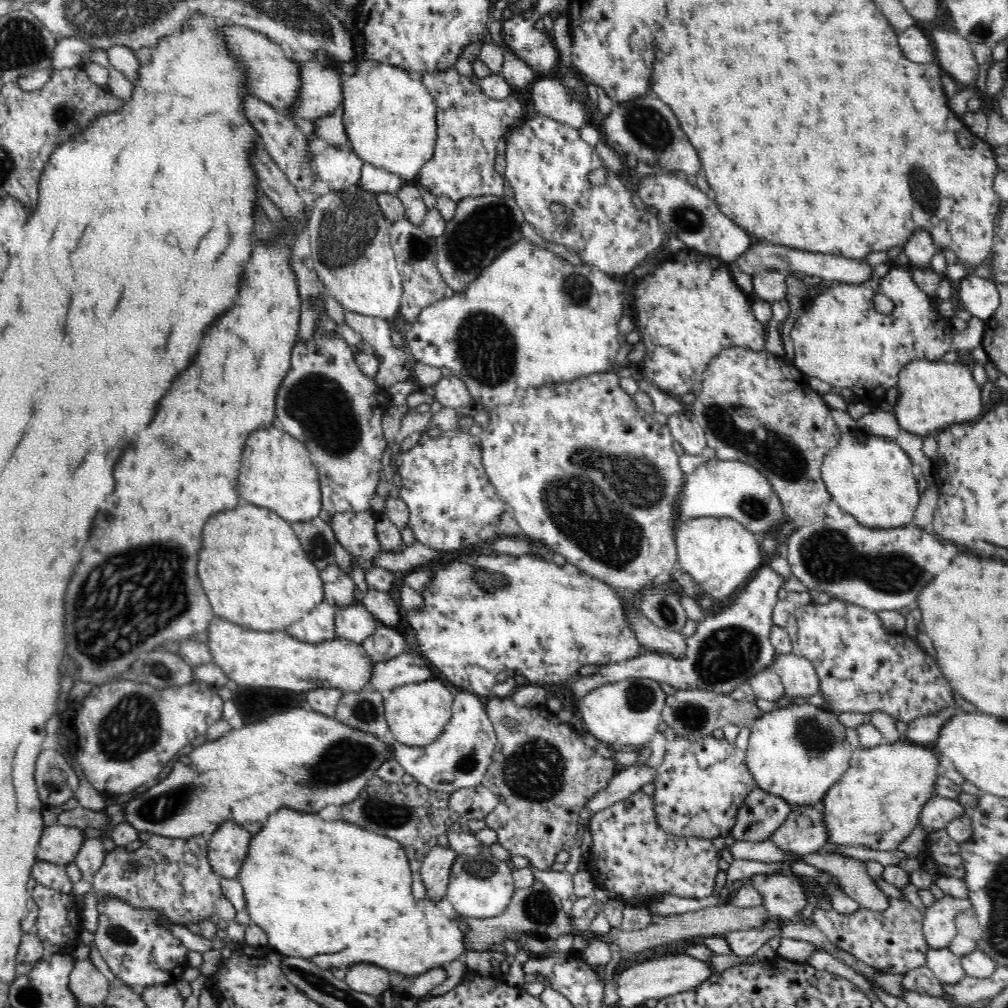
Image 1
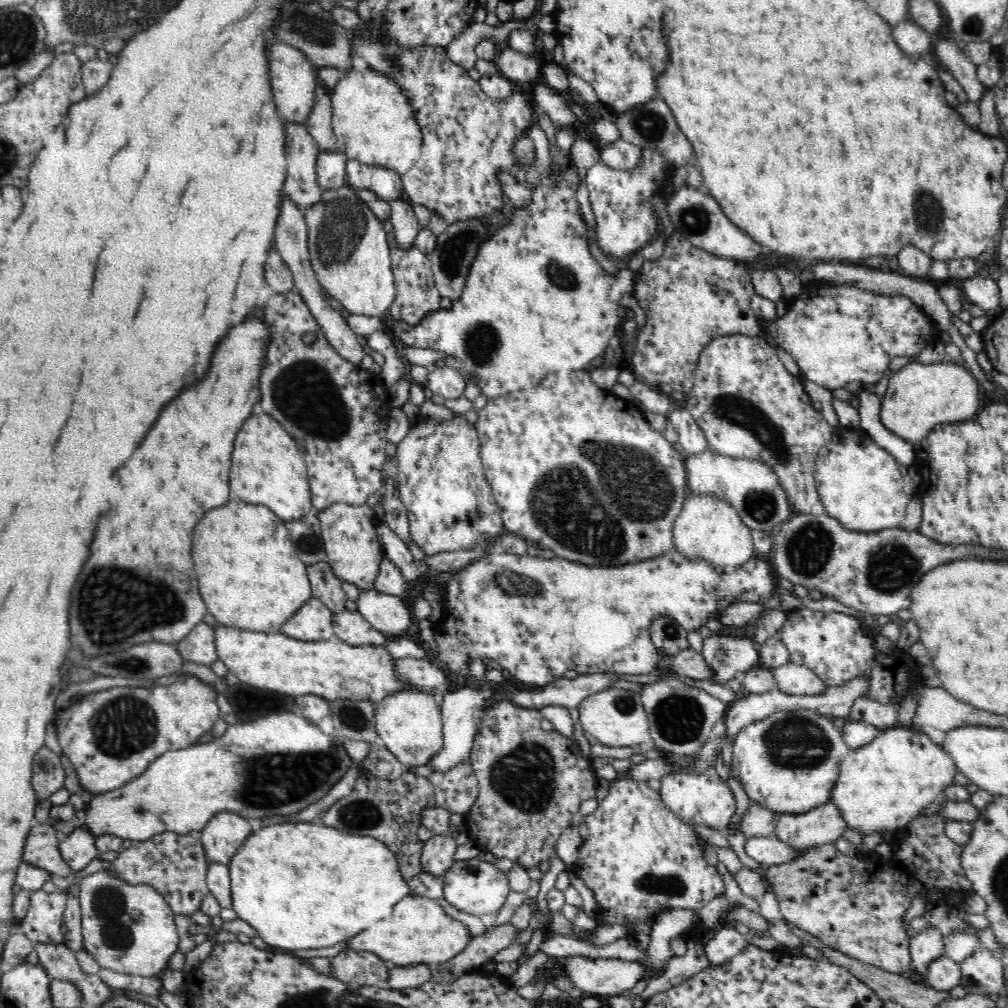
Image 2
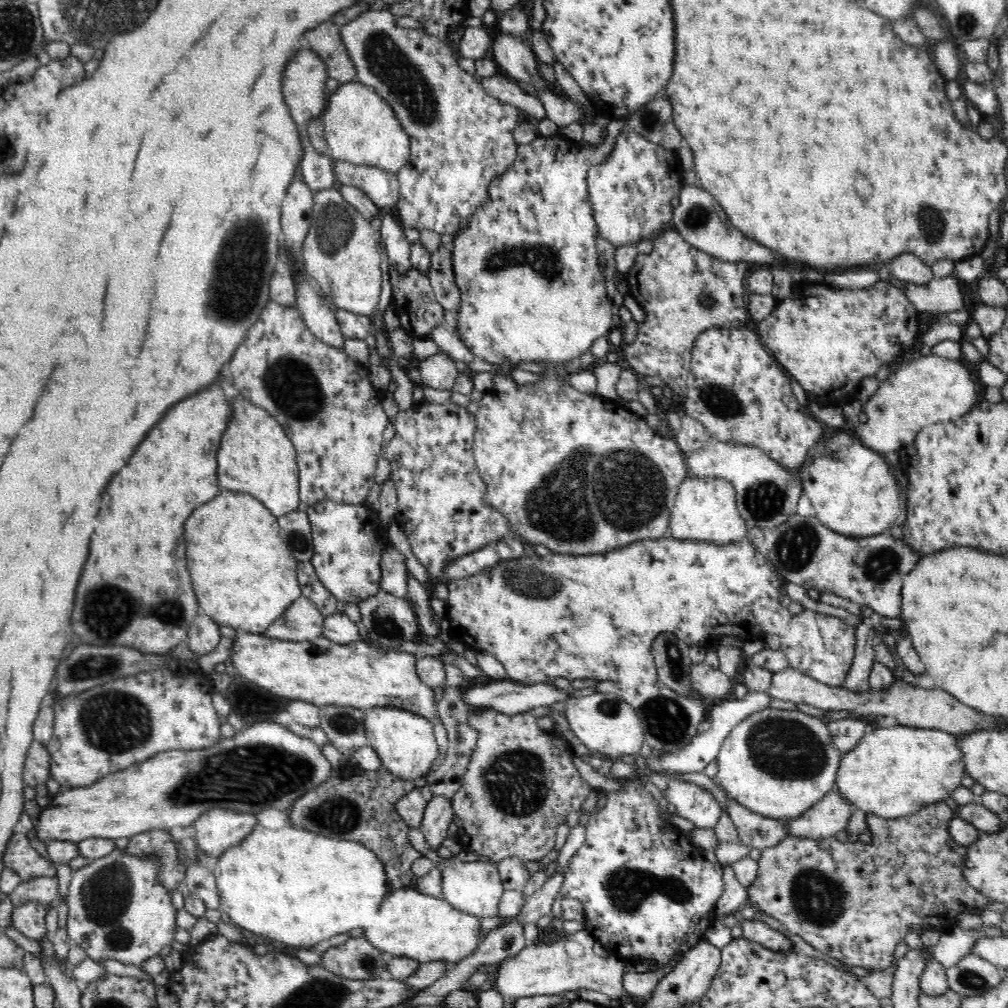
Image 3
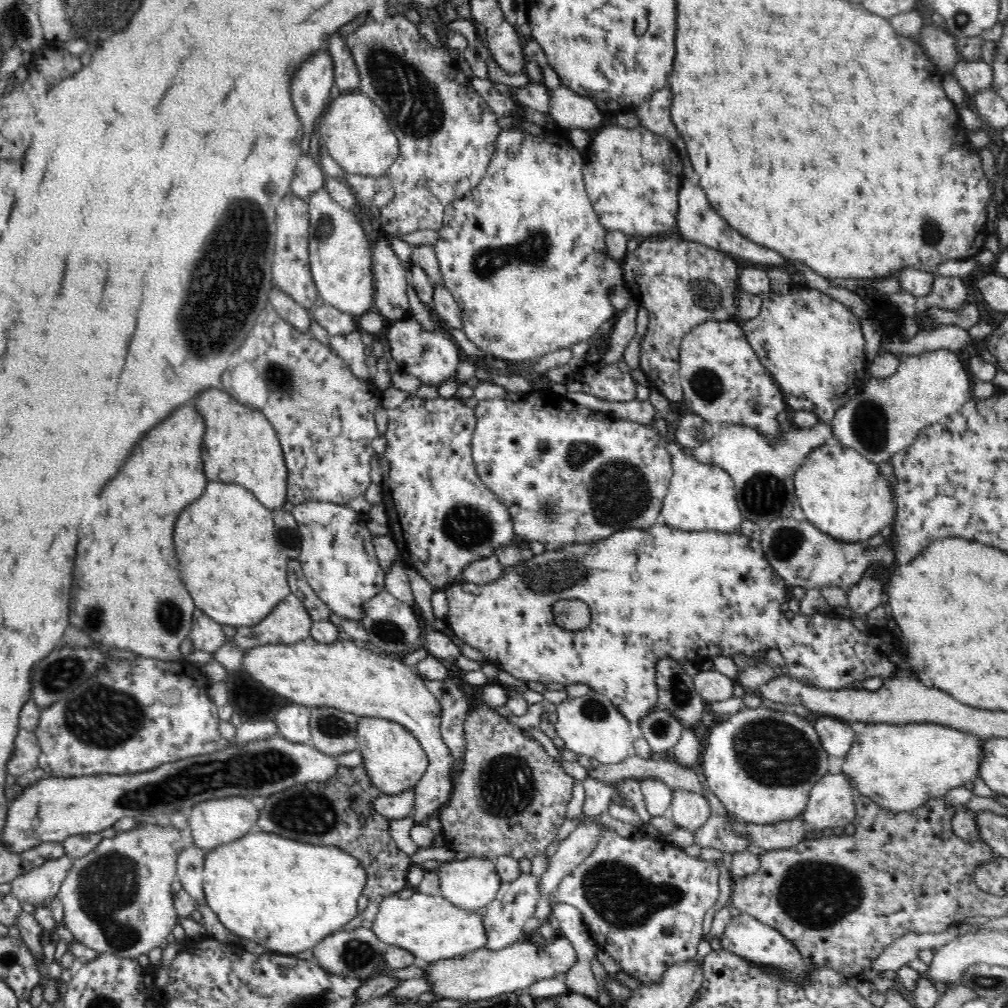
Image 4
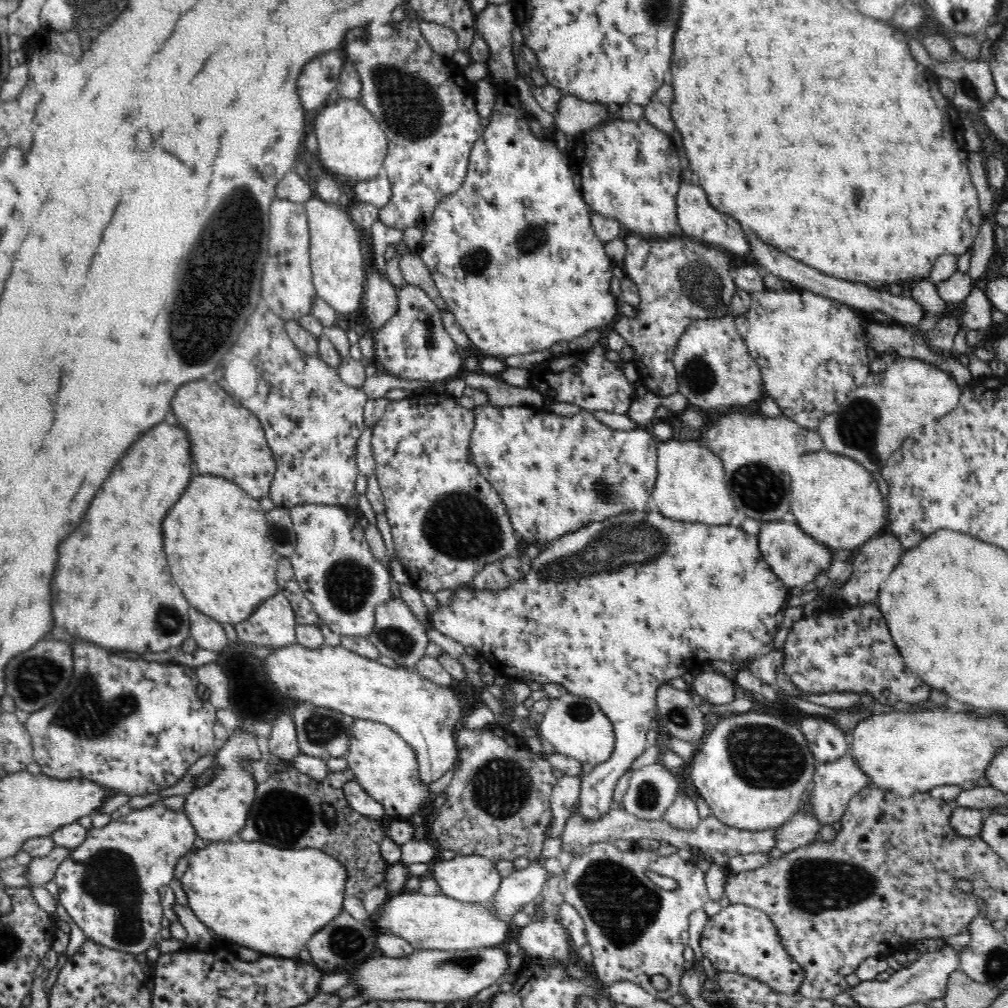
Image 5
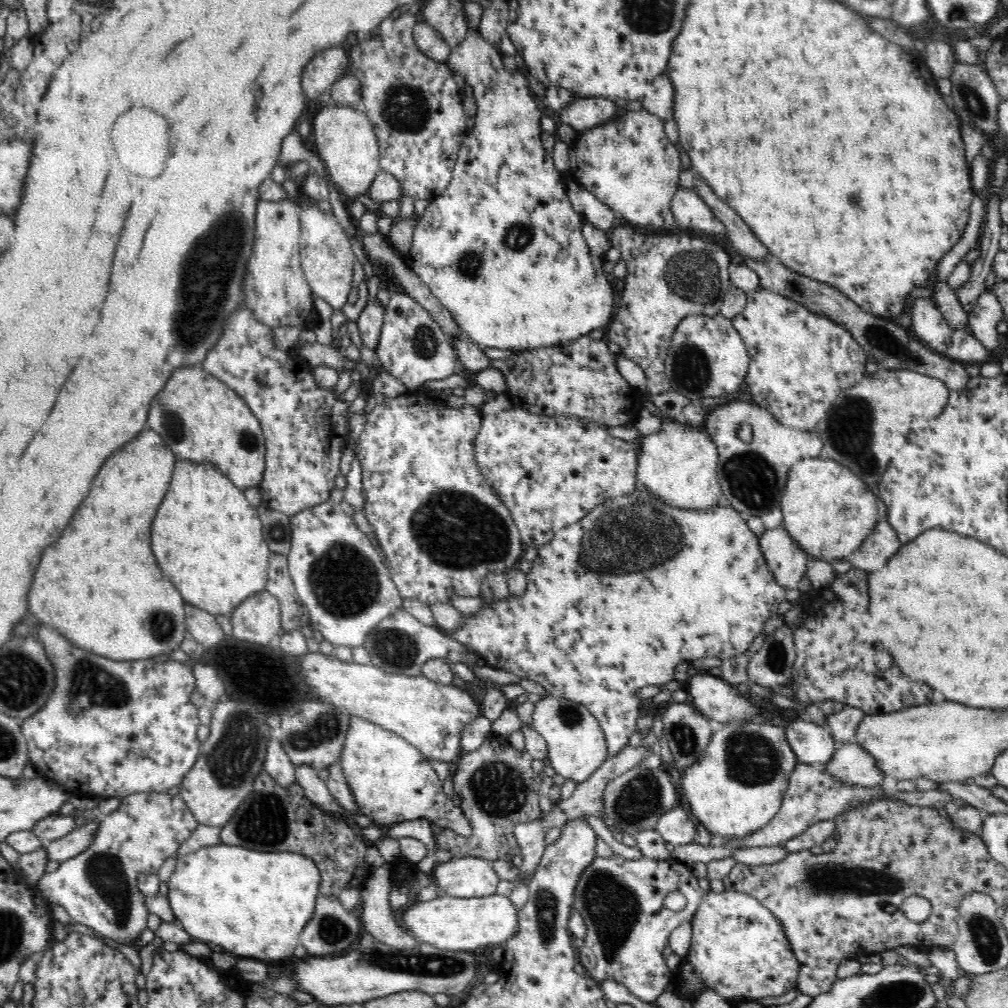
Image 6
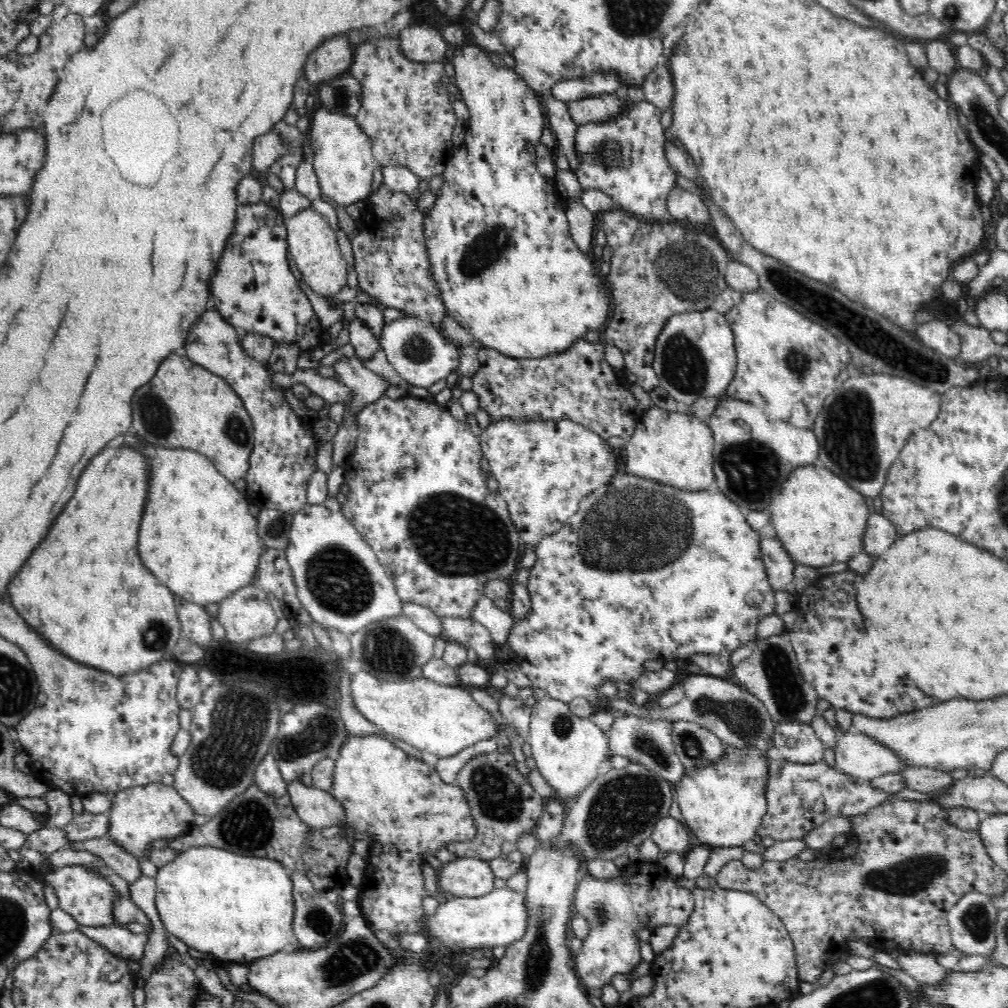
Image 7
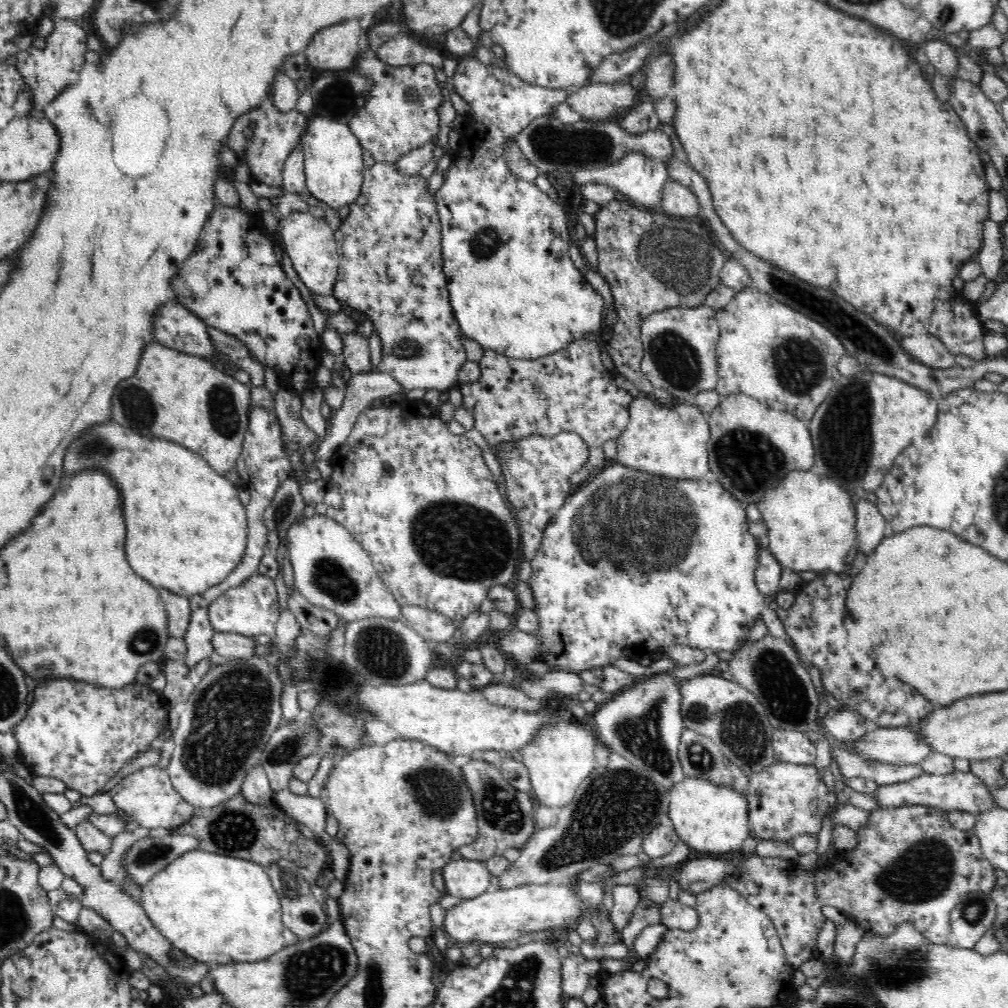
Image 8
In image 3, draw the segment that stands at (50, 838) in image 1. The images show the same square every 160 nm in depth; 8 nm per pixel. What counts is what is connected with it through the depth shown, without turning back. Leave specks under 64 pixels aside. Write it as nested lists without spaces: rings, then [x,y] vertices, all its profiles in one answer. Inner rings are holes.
[[[16,824],[12,838],[6,844],[6,850],[2,854],[4,868],[8,867],[22,880],[28,880],[31,877],[49,876],[56,877],[56,867],[50,857],[43,857],[32,848],[30,844],[30,831],[22,824]]]

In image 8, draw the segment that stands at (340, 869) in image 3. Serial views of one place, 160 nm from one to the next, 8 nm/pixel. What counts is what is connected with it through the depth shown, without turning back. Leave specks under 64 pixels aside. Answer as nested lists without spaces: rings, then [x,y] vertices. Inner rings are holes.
[[[200,848],[188,851],[173,860],[164,870],[157,872],[144,886],[140,892],[140,905],[144,907],[146,914],[150,917],[152,924],[158,929],[166,940],[171,942],[171,947],[178,955],[188,955],[193,957],[197,962],[209,963],[215,965],[229,965],[232,963],[250,963],[256,960],[264,960],[268,956],[272,956],[276,952],[285,948],[285,941],[282,937],[284,925],[282,922],[282,907],[280,907],[280,899],[276,890],[270,881],[267,867],[252,862],[250,860],[234,858],[233,856],[222,856],[213,852],[206,852]]]

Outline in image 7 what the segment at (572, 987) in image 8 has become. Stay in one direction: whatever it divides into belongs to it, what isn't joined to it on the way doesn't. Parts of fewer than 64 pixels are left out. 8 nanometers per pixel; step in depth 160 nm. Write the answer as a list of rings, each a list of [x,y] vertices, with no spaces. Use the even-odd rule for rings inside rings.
[[[634,862],[630,867],[621,871],[620,876],[612,879],[598,879],[587,872],[583,872],[577,882],[573,901],[579,910],[579,916],[584,917],[589,924],[589,931],[583,940],[582,948],[575,953],[574,958],[574,973],[578,975],[580,984],[589,992],[608,984],[616,974],[628,974],[630,970],[636,969],[636,972],[632,974],[631,982],[641,972],[634,966],[643,960],[638,935],[636,935],[638,930],[652,933],[654,929],[662,928],[662,925],[681,926],[686,924],[695,906],[692,885],[683,879],[673,879],[660,864],[652,862]]]

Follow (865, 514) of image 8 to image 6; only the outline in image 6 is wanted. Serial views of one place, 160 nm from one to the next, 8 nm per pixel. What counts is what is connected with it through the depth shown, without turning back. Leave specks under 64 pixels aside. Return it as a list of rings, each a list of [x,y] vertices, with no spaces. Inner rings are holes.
[[[878,519],[874,530],[864,539],[864,542],[851,554],[848,561],[853,568],[872,573],[882,568],[894,552],[898,552],[901,546],[899,536],[892,525],[884,520]]]

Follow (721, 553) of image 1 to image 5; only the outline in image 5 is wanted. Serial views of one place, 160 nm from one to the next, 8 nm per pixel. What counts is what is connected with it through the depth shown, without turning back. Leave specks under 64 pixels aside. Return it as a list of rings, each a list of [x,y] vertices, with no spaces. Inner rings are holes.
[[[678,435],[660,441],[658,453],[658,478],[652,492],[652,503],[662,516],[682,522],[702,524],[730,524],[737,508],[726,485],[723,463],[699,440],[686,441]]]

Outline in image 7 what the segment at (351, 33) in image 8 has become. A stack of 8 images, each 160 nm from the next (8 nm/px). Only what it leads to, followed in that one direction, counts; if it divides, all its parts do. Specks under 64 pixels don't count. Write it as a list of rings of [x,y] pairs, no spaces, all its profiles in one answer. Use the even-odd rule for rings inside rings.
[[[338,35],[336,38],[330,38],[310,53],[303,76],[314,89],[325,81],[344,75],[353,63],[353,51],[354,46],[348,36]]]

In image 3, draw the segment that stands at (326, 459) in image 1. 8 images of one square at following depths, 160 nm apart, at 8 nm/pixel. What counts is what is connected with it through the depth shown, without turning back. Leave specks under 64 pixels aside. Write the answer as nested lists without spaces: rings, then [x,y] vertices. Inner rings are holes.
[[[270,299],[261,316],[247,330],[247,334],[243,341],[239,344],[235,353],[230,360],[230,374],[232,374],[232,384],[240,392],[244,398],[248,399],[252,404],[267,410],[281,425],[284,432],[294,445],[296,451],[296,465],[298,465],[298,496],[300,501],[308,506],[312,506],[317,502],[334,501],[335,503],[362,505],[366,501],[368,491],[375,484],[374,474],[376,474],[376,464],[382,456],[380,448],[386,442],[383,437],[383,431],[389,424],[388,416],[382,407],[385,391],[376,389],[368,380],[368,368],[362,367],[358,362],[347,356],[344,350],[334,348],[324,344],[315,334],[306,327],[305,321],[302,319],[301,312],[297,307],[285,307],[274,300]]]

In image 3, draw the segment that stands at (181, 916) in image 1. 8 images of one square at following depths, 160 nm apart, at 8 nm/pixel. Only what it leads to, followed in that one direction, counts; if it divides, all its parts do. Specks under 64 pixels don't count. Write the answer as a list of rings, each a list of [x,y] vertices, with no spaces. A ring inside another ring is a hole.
[[[152,829],[148,832],[142,832],[136,834],[136,836],[132,836],[123,852],[125,852],[125,854],[133,854],[138,858],[150,856],[150,854],[157,854],[157,858],[159,858],[159,880],[169,891],[171,891],[176,890],[178,884],[183,882],[184,878],[186,878],[187,862],[180,863],[180,861],[178,861],[179,849],[182,848],[181,846],[180,848],[176,847],[172,835],[163,830]]]

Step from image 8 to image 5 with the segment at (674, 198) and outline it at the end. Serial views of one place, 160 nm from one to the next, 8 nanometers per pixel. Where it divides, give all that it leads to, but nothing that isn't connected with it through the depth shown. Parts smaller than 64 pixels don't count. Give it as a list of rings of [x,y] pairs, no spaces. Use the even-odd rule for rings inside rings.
[[[681,181],[677,193],[677,222],[687,239],[722,246],[733,254],[744,256],[751,254],[751,246],[749,246],[748,237],[746,237],[746,230],[742,229],[742,226],[734,218],[724,215],[712,207],[710,201],[708,201],[708,196],[704,193],[704,189],[696,184],[696,181],[690,184]]]

